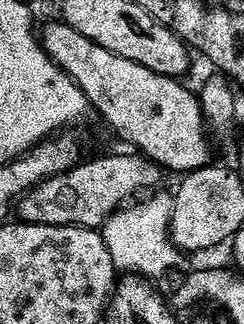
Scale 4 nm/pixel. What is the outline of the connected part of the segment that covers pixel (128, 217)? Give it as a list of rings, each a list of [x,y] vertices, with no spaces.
[[[151,193],[145,200],[135,201],[116,211],[106,221],[105,226],[101,227],[104,244],[108,244],[108,252],[112,252],[115,271],[155,280],[154,278],[164,277],[169,270],[176,269],[178,261],[184,258],[183,251],[170,238],[170,217],[174,211],[174,199],[169,193],[158,193]]]

